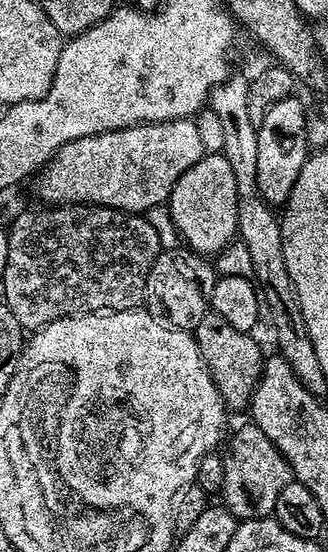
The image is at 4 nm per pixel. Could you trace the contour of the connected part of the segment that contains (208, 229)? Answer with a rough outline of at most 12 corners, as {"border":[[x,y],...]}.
{"border":[[203,154],[168,202],[175,232],[201,256],[237,234],[236,179]]}

